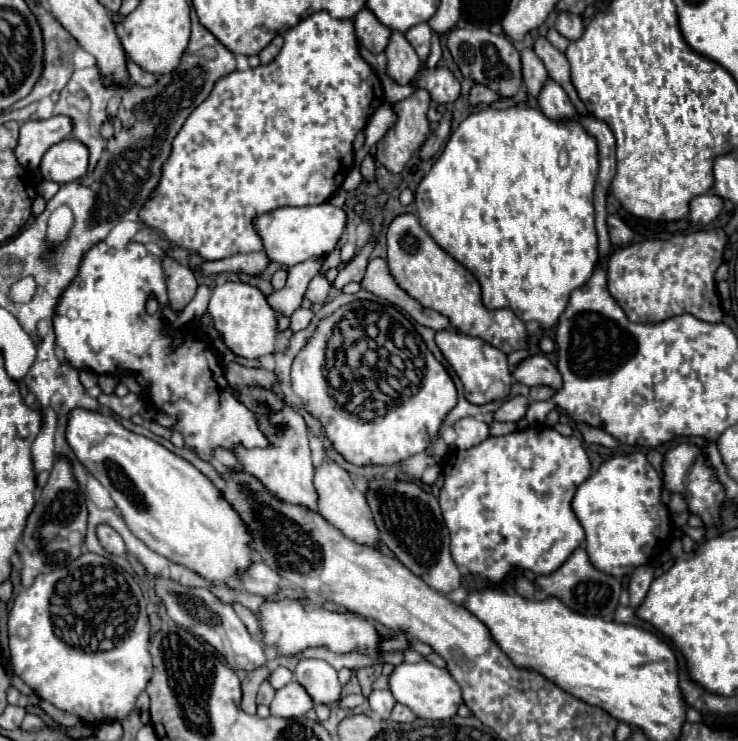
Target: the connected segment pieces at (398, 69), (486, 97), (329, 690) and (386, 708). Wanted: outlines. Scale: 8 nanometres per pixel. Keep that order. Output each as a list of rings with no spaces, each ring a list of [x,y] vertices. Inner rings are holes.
[[[393,30],[389,36],[389,44],[385,48],[385,56],[387,56],[387,76],[397,82],[397,84],[407,84],[413,80],[413,76],[417,74],[421,60],[415,54],[413,46],[407,42],[403,32]]]
[[[477,84],[477,86],[473,86],[473,90],[471,90],[471,104],[493,104],[493,102],[497,102],[497,100],[505,100],[501,94],[497,94],[495,90],[491,90],[491,88],[487,88],[487,86],[481,86],[481,84]]]
[[[301,658],[295,668],[295,680],[307,688],[315,704],[333,704],[341,700],[337,670],[325,660]]]
[[[373,690],[367,700],[369,700],[371,710],[373,710],[379,718],[389,720],[389,714],[391,714],[391,710],[393,710],[393,706],[395,706],[395,698],[393,698],[391,690]]]

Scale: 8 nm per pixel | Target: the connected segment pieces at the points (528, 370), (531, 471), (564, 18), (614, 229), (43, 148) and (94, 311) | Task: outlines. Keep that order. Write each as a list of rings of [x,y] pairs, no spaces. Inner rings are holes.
[[[531,356],[513,370],[515,378],[527,386],[555,386],[559,390],[563,386],[563,378],[555,364],[551,364],[545,356]]]
[[[549,426],[515,430],[499,438],[491,436],[479,446],[457,450],[449,464],[443,470],[445,484],[439,494],[439,504],[451,534],[451,554],[457,566],[485,576],[491,582],[501,582],[513,568],[551,574],[583,544],[585,532],[571,510],[571,500],[577,486],[589,478],[591,464],[575,436],[561,436]]]
[[[561,12],[555,20],[555,28],[559,34],[563,34],[569,40],[577,40],[583,34],[583,20],[577,14]]]
[[[609,216],[607,224],[609,224],[611,244],[615,244],[615,246],[627,246],[631,242],[633,232],[631,232],[631,228],[619,216]]]
[[[65,116],[47,120],[29,120],[19,130],[15,156],[23,168],[37,170],[41,156],[63,138],[71,136],[71,122]]]
[[[97,242],[95,246],[91,246],[83,254],[77,276],[59,294],[57,306],[55,306],[53,326],[55,326],[57,346],[63,350],[63,360],[77,370],[89,370],[95,374],[123,374],[123,376],[125,374],[141,374],[143,378],[147,378],[149,398],[153,398],[151,400],[153,408],[179,418],[179,422],[173,430],[181,432],[185,438],[185,446],[197,450],[197,454],[203,460],[211,460],[211,450],[217,446],[225,446],[229,450],[233,450],[235,444],[243,444],[245,448],[269,446],[269,440],[259,430],[253,412],[249,412],[235,398],[233,390],[229,388],[229,384],[225,380],[219,358],[211,352],[209,344],[205,342],[205,338],[201,336],[199,330],[189,330],[185,334],[185,342],[177,350],[171,350],[171,346],[169,346],[171,340],[165,332],[161,316],[151,316],[145,310],[149,294],[155,294],[159,306],[167,304],[161,258],[157,258],[143,244],[137,244],[137,242],[129,242],[121,250],[109,248],[105,242]],[[69,308],[75,308],[79,312],[79,316],[75,320],[65,316],[65,312]]]

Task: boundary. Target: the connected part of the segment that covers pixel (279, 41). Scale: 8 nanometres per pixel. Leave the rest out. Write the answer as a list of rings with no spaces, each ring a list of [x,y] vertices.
[[[277,34],[277,36],[259,52],[259,60],[261,60],[263,64],[269,64],[269,62],[279,54],[281,46],[283,46],[283,38]]]

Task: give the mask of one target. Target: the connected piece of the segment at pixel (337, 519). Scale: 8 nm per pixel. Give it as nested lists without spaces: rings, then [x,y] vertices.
[[[323,462],[319,468],[315,468],[315,476],[313,476],[313,486],[317,492],[317,506],[319,506],[319,514],[333,524],[335,528],[339,528],[345,536],[353,538],[359,544],[365,546],[377,546],[379,542],[379,532],[373,524],[373,514],[371,508],[365,500],[365,496],[353,486],[349,472],[345,472],[339,464],[335,462]]]

